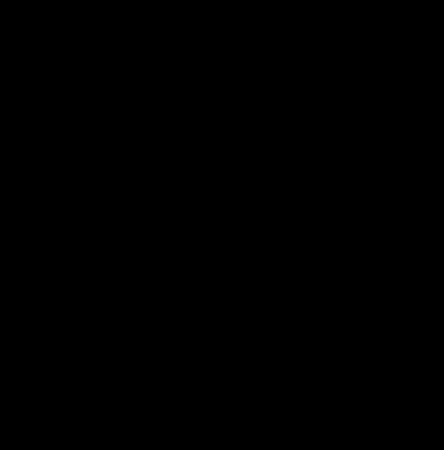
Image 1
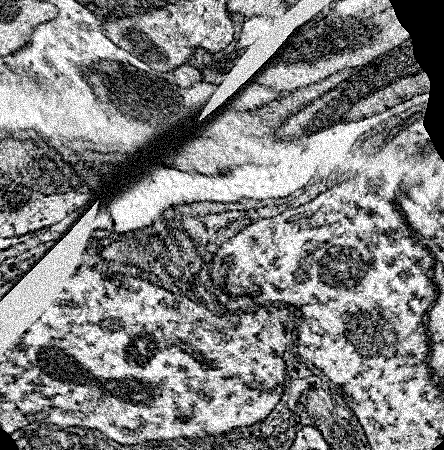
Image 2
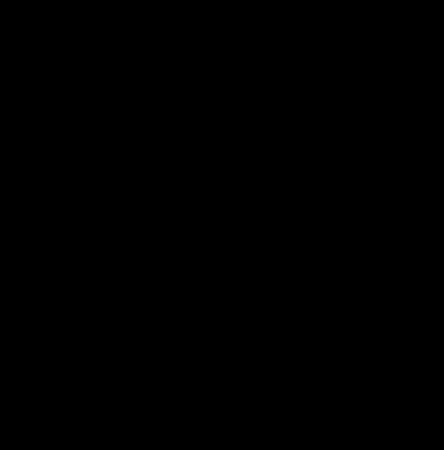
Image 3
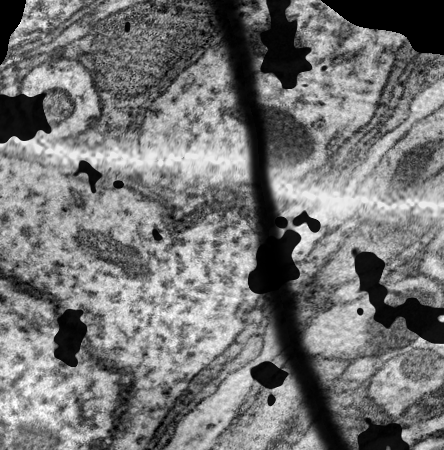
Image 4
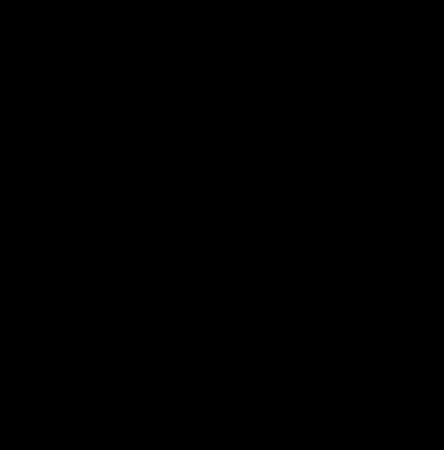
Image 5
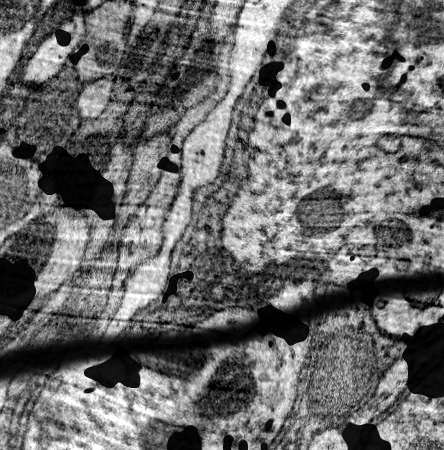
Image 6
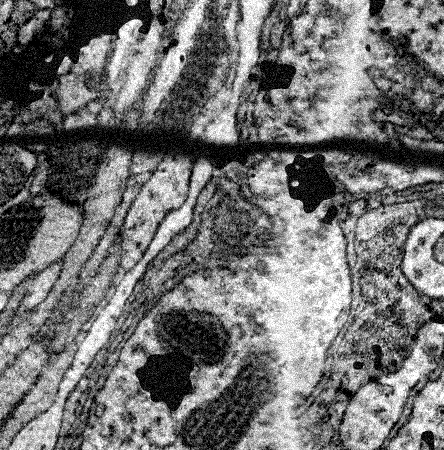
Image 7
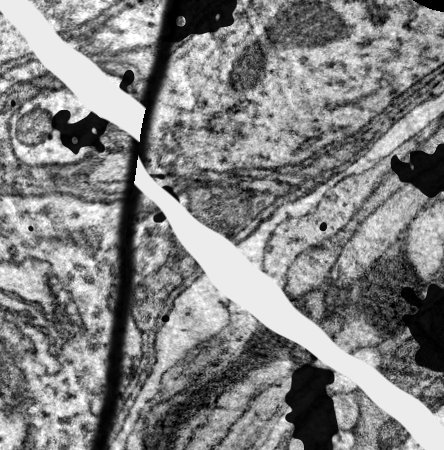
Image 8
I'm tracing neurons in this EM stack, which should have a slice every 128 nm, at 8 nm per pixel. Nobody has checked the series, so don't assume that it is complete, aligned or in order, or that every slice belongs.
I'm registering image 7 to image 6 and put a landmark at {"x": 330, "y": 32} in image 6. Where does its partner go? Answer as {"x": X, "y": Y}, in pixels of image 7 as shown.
{"x": 312, "y": 24}

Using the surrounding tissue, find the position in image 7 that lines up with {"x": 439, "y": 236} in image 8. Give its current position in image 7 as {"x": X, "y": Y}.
{"x": 33, "y": 251}

